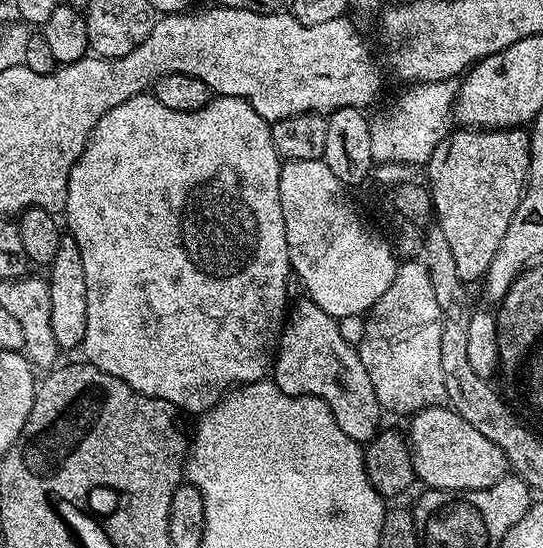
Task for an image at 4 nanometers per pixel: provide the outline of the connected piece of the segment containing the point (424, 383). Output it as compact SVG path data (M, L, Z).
M407 260L400 265L385 296L381 296L381 300L377 300L375 307L366 315L365 332L358 339L357 349L384 411L414 416L421 410L443 406L447 402L445 379L441 376L441 312L437 309L433 284L422 260Z

